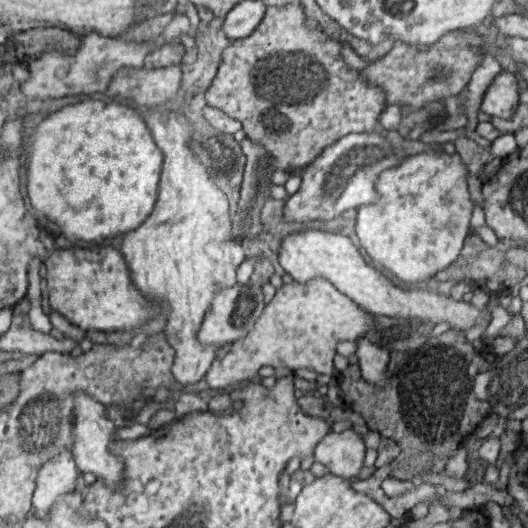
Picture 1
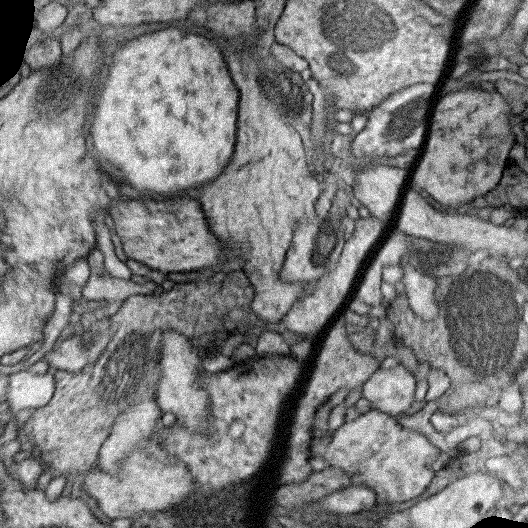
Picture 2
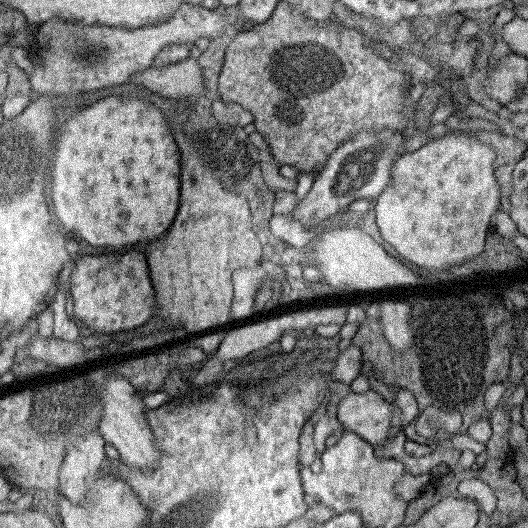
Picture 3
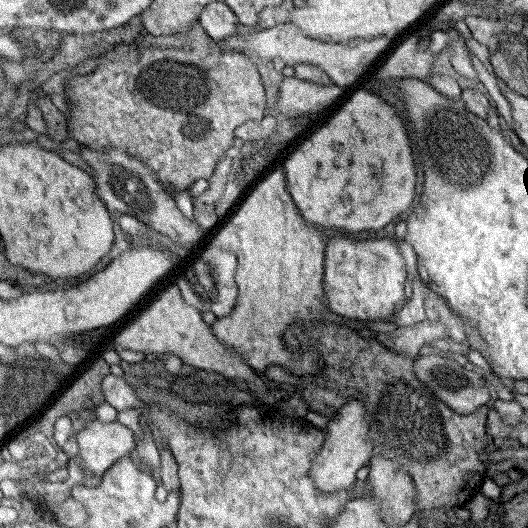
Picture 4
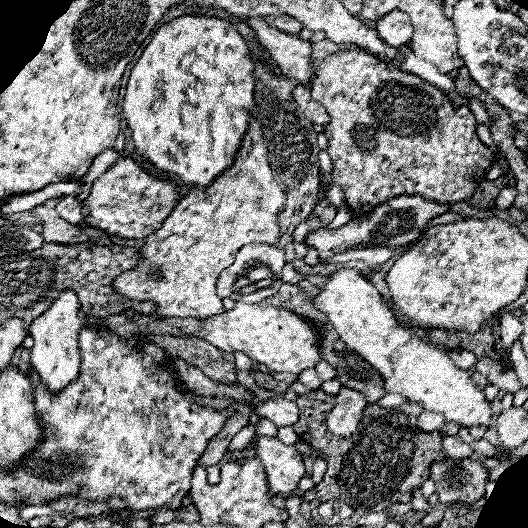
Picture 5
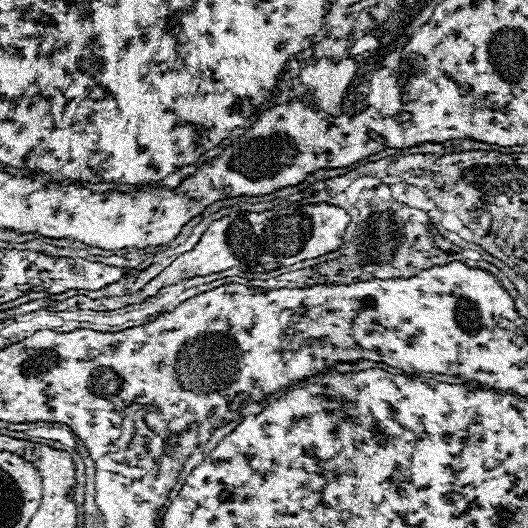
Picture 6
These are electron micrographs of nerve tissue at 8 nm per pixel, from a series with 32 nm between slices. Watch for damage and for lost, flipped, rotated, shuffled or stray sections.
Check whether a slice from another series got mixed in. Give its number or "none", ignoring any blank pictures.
6

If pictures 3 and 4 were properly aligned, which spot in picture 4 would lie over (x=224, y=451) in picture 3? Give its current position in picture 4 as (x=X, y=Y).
(x=252, y=474)

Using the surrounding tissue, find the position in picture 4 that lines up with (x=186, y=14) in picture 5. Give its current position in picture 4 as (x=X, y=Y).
(x=378, y=97)

